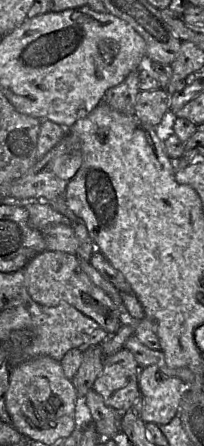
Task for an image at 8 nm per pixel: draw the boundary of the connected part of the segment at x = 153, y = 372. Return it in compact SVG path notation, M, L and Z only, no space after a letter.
M151 365L140 369L138 386L144 423L166 425L180 414L185 384L179 378L167 377Z

